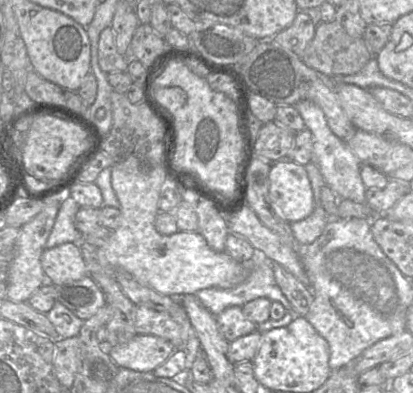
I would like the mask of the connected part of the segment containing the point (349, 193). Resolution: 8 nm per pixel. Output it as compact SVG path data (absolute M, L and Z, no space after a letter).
M303 100L298 102L295 108L302 116L306 129L310 130L313 134L314 163L319 167L327 185L342 200L351 200L361 204L366 203L365 193L367 187L364 185L360 175L361 161L346 145L346 142L332 132L319 106L312 101Z

